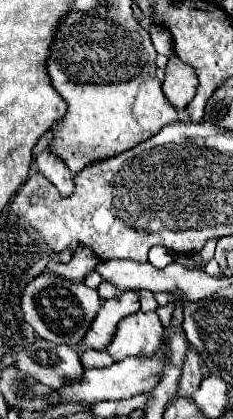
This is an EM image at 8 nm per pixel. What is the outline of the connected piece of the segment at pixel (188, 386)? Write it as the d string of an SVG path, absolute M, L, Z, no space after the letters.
M189 343L188 356L184 358L184 364L182 364L182 376L180 376L180 382L178 382L176 398L182 396L182 398L190 400L192 394L200 388L200 382L202 382L200 356L198 356L198 350Z

